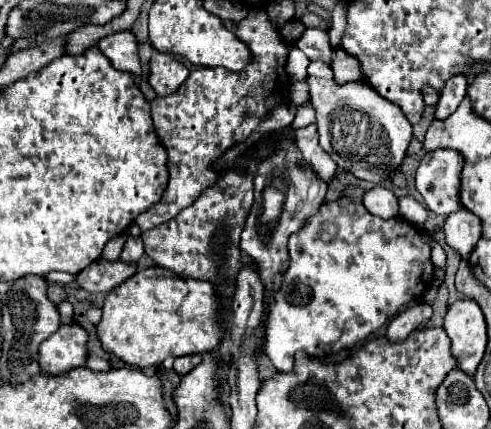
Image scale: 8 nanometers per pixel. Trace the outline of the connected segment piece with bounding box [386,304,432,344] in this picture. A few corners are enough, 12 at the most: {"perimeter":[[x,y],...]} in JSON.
{"perimeter":[[424,304],[400,312],[386,330],[388,342],[404,342],[432,308]]}

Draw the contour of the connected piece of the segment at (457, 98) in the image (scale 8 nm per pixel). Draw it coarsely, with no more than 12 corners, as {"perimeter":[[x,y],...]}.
{"perimeter":[[452,76],[436,104],[436,118],[448,118],[466,96],[468,78]]}

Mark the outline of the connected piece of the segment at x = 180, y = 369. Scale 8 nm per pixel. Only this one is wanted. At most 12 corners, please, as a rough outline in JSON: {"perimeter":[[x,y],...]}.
{"perimeter":[[188,354],[174,360],[174,372],[188,374],[202,362],[202,354]]}

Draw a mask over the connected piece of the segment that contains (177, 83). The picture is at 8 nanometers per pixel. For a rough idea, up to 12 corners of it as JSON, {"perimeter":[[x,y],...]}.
{"perimeter":[[154,54],[150,86],[174,94],[190,70],[170,54]]}

